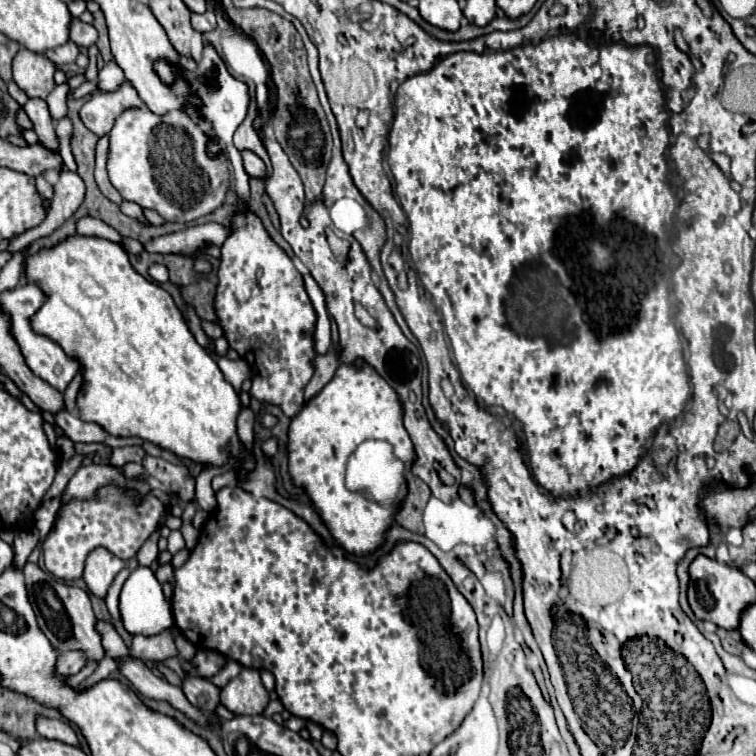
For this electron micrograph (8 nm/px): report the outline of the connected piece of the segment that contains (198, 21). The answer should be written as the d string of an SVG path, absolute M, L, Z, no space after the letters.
M209 9L209 11L205 11L205 13L201 13L201 15L193 13L193 15L191 15L191 25L193 25L193 29L195 29L195 31L199 31L199 33L213 31L213 29L217 27L215 13L213 13L211 9Z

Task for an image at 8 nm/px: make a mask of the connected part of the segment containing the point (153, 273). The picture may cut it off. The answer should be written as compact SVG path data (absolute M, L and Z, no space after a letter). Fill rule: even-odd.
M161 264L152 265L149 269L149 275L154 278L157 283L165 283L169 280L169 273L167 268Z

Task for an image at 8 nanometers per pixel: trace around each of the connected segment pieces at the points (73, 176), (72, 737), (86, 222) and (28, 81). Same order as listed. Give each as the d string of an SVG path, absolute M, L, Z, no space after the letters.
M67 169L61 171L61 177L55 185L55 197L53 197L49 211L47 211L47 219L39 227L35 227L35 229L19 235L15 241L11 241L7 245L7 251L17 253L17 251L25 249L29 243L51 235L77 211L77 207L83 201L83 195L85 195L83 179L77 173L71 173Z
M37 715L35 727L37 727L37 733L39 733L41 737L59 739L59 741L63 741L63 743L77 745L77 733L71 729L69 723L61 721L61 719L49 719L49 717Z
M83 217L77 221L77 233L84 236L96 236L123 244L123 238L112 227L93 217Z
M21 47L13 59L13 81L27 93L27 97L45 99L53 89L53 73L57 65L43 53Z

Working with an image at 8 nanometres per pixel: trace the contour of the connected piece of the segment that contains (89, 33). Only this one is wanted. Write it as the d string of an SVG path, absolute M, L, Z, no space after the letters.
M75 17L75 19L71 19L71 25L69 25L69 39L77 45L89 47L97 41L97 31L93 25L87 25Z

